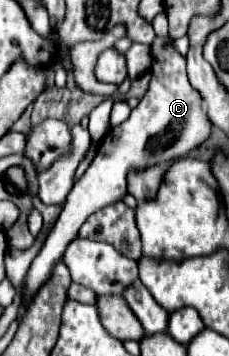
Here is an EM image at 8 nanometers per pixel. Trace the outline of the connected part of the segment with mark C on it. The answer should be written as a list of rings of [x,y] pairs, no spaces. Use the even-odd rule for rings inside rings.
[[[155,37],[151,45],[151,55],[153,55],[153,77],[149,83],[149,91],[145,97],[139,101],[139,105],[131,111],[129,119],[121,123],[119,127],[113,127],[101,141],[99,141],[99,151],[97,157],[93,159],[91,167],[85,171],[85,175],[75,183],[71,189],[63,211],[49,233],[47,241],[43,243],[41,251],[31,263],[31,269],[25,277],[25,301],[29,301],[35,291],[47,281],[51,275],[51,269],[57,261],[61,261],[63,251],[67,245],[75,239],[79,227],[85,223],[85,219],[93,213],[99,211],[111,203],[117,203],[125,193],[127,193],[127,173],[129,169],[145,169],[157,163],[171,163],[191,149],[195,149],[203,139],[209,137],[211,131],[211,121],[207,113],[203,111],[203,101],[199,93],[191,87],[187,79],[187,69],[185,69],[185,57],[181,57],[173,49],[171,37],[161,39]]]

